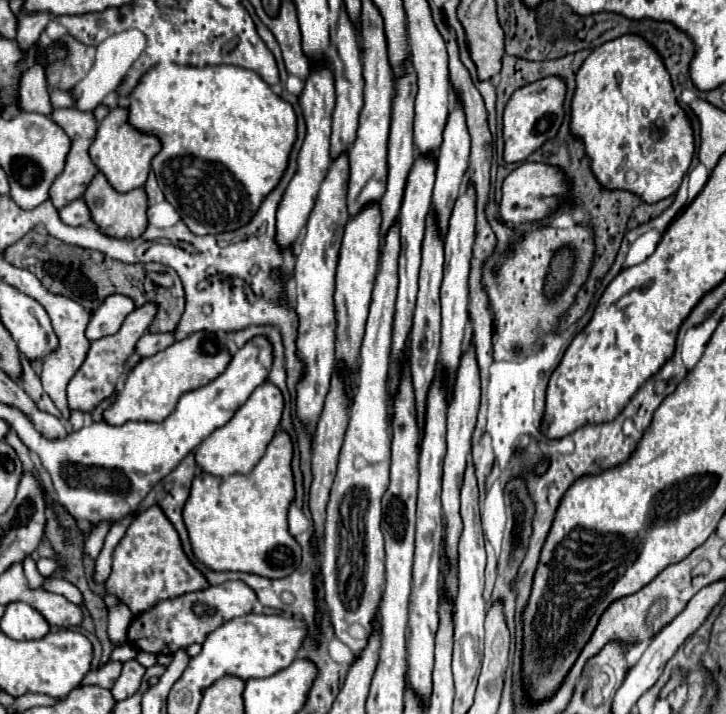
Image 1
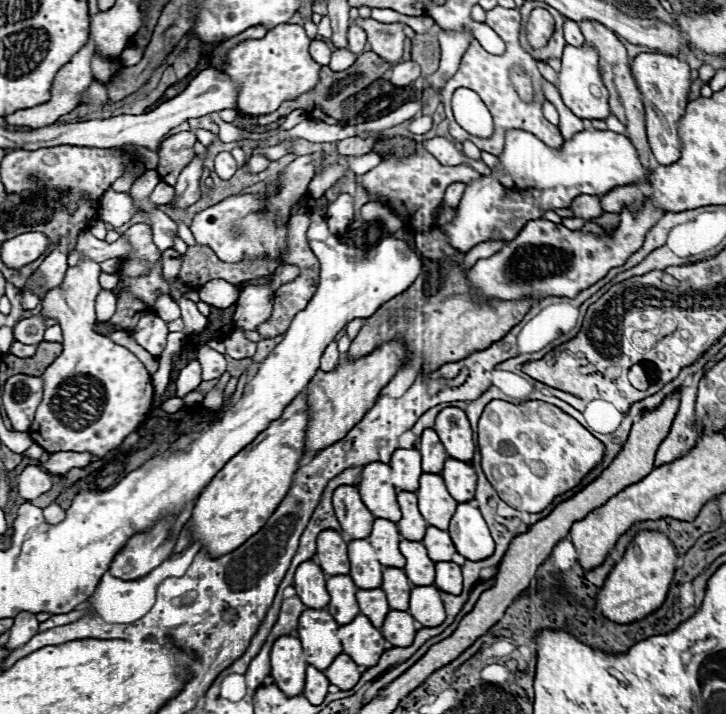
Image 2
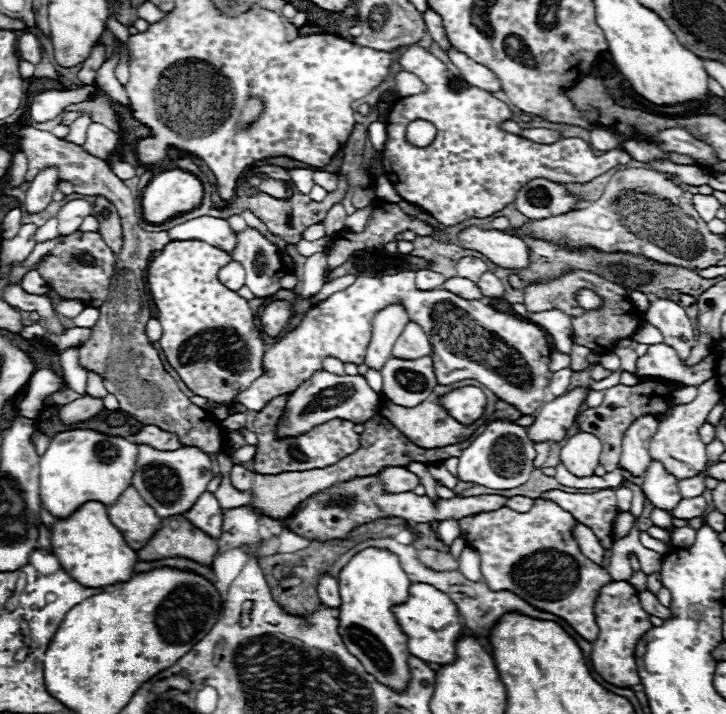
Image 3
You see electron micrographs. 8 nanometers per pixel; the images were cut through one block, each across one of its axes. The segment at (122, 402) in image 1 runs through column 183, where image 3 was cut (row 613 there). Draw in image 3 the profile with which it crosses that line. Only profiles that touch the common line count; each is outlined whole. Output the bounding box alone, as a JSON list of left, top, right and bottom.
[338,548,410,692]

